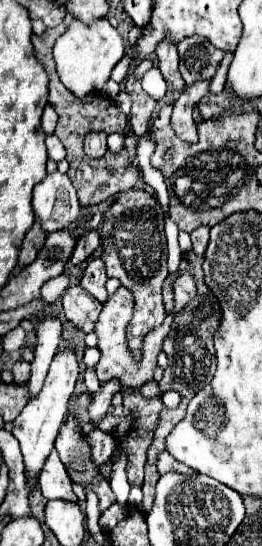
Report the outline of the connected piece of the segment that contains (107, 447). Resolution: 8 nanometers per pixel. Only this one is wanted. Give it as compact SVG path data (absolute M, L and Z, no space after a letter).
M96 427L92 433L86 435L86 441L88 441L88 445L92 447L92 461L96 463L96 467L104 465L104 463L110 459L114 447L116 447L114 437L102 433L98 427Z

